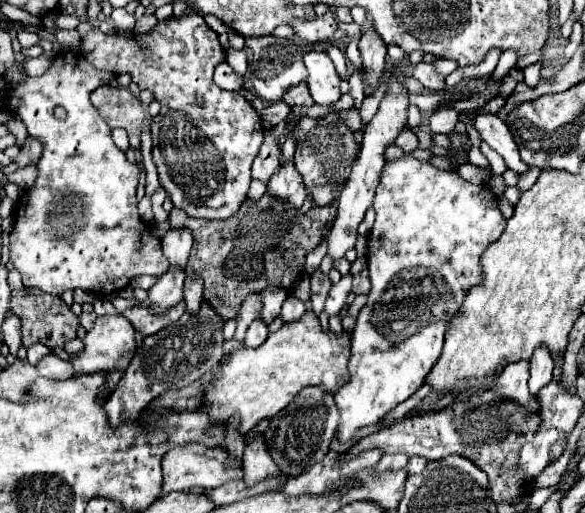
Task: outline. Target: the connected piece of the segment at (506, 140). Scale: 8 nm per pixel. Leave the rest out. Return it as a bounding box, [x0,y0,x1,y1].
[474,113,530,173]

